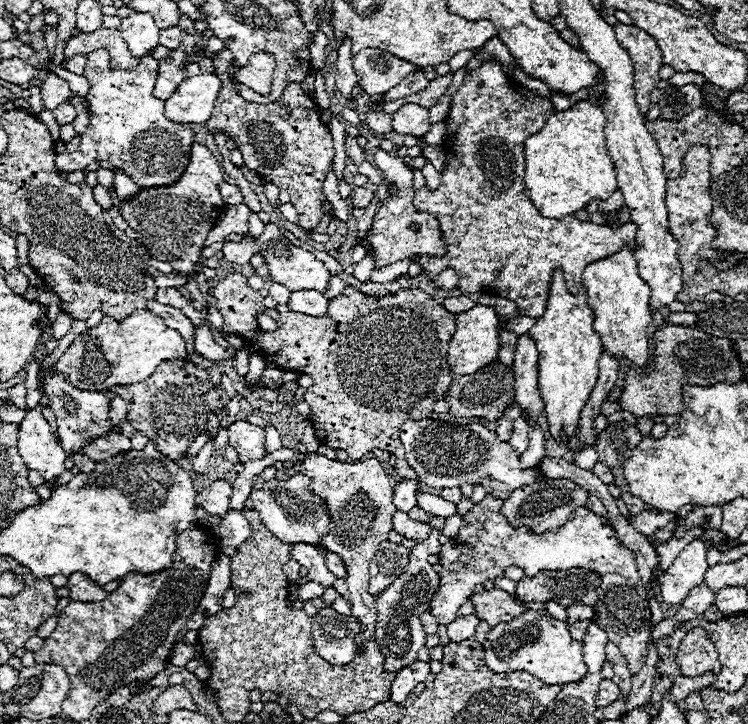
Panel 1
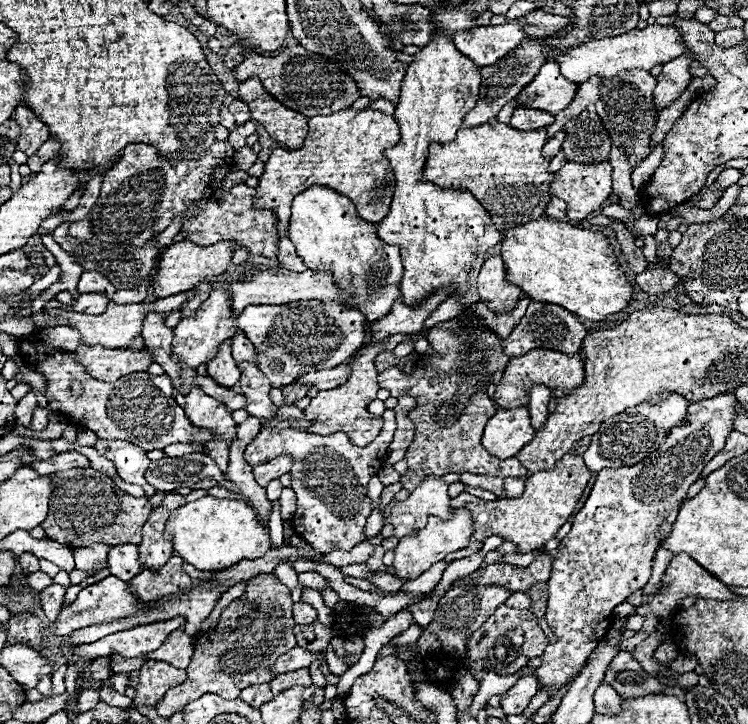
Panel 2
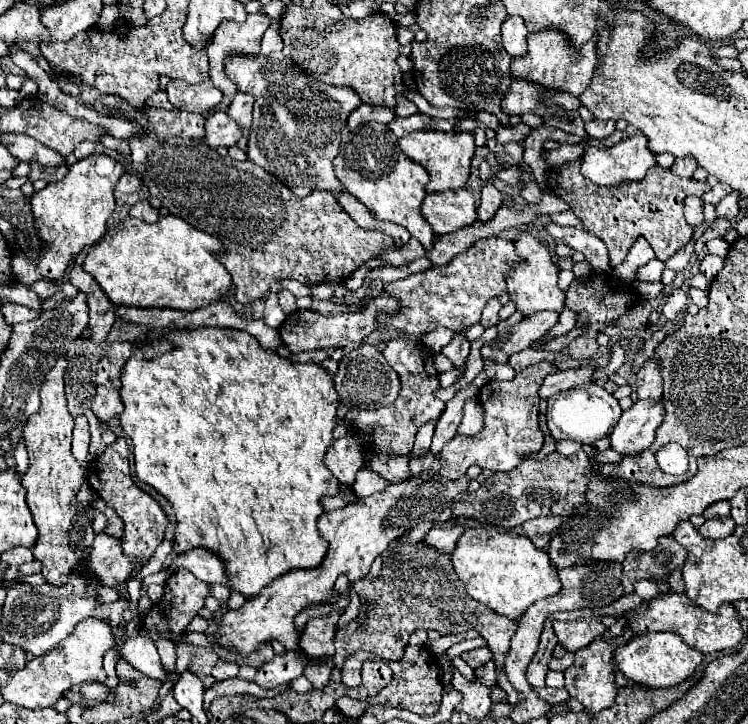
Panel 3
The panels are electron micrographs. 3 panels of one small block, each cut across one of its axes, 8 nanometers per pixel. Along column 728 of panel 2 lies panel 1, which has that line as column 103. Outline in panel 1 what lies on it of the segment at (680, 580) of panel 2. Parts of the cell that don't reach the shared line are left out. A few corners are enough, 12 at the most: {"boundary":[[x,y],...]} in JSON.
{"boundary":[[72,574],[66,588],[74,602],[100,602],[108,598],[84,574]]}

